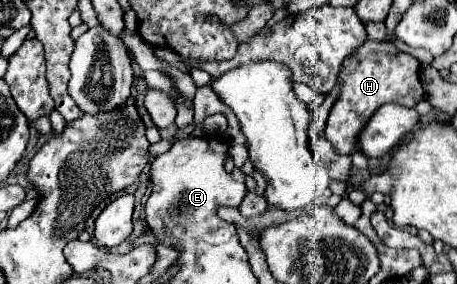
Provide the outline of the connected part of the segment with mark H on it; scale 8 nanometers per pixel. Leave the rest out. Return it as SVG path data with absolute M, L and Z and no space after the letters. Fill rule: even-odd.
M365 41L361 47L351 53L337 75L339 81L339 95L329 111L325 137L331 141L337 151L345 151L345 155L351 155L357 151L357 131L365 127L369 117L385 103L399 103L405 107L415 107L417 101L425 97L421 87L421 75L419 75L419 61L393 47L391 43L379 43L379 41Z

